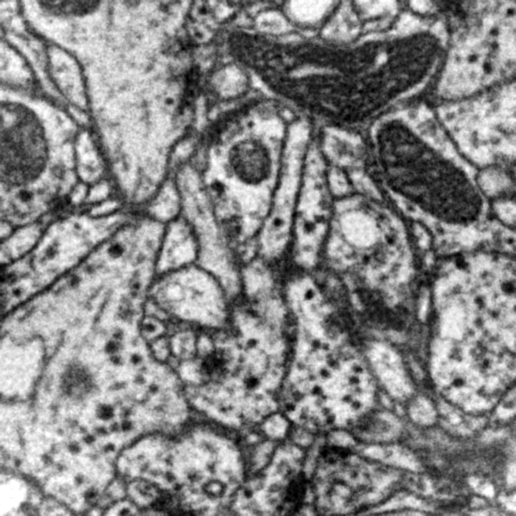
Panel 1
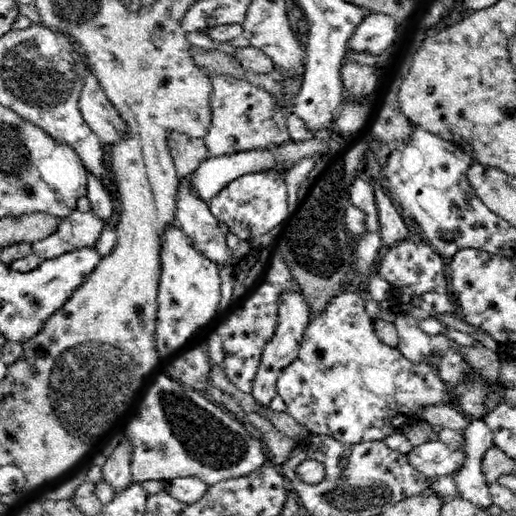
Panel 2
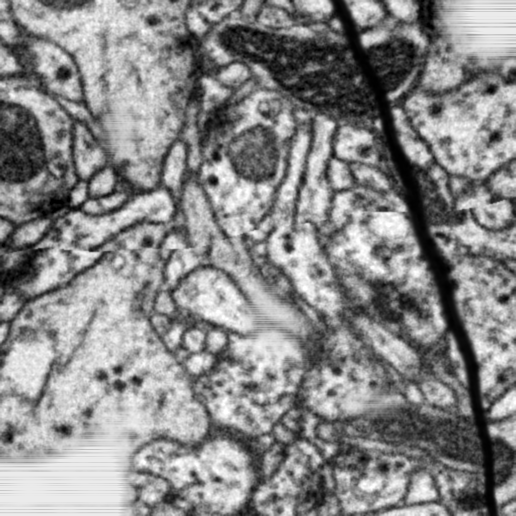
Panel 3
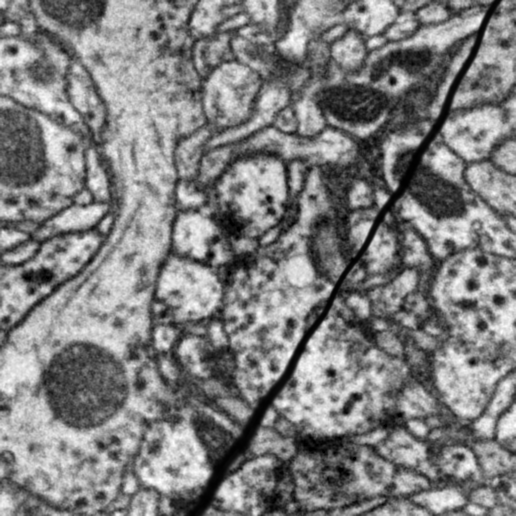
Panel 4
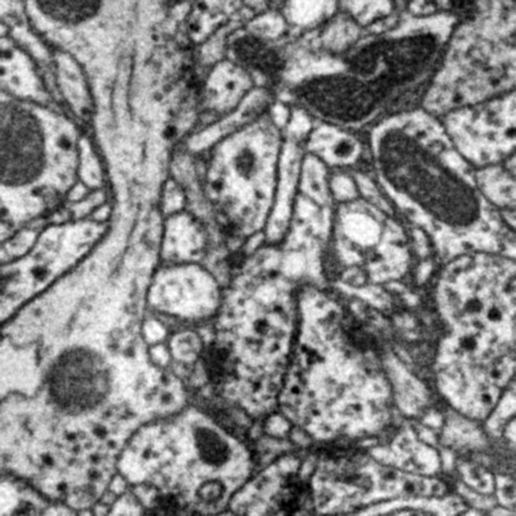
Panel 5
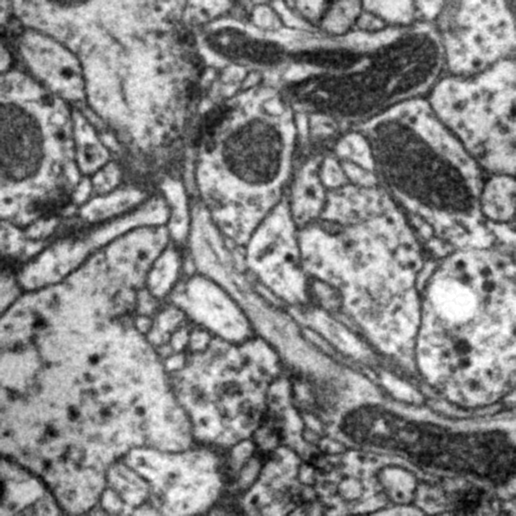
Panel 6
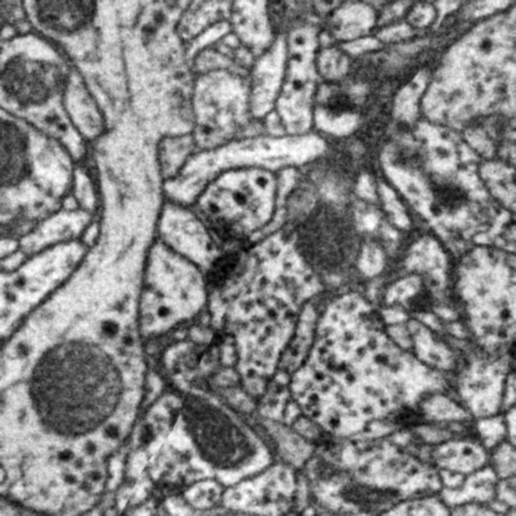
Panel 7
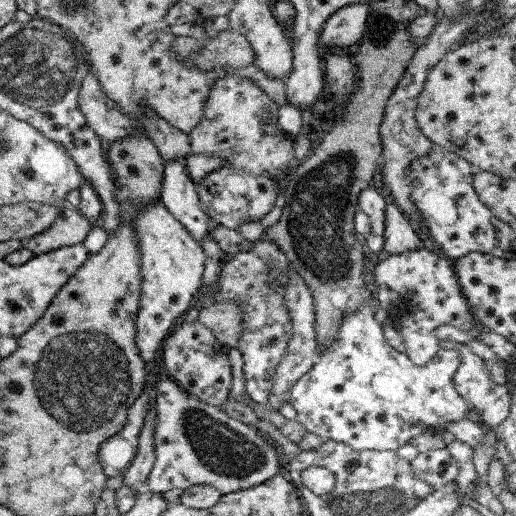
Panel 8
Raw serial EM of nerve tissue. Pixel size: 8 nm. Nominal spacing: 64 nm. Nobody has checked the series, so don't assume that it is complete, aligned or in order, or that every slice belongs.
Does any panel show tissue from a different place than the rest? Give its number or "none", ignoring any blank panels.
none

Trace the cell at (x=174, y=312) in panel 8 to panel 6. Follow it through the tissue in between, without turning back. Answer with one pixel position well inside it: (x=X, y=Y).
(x=203, y=301)

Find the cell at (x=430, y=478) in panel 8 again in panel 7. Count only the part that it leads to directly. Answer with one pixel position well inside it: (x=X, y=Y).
(x=464, y=456)

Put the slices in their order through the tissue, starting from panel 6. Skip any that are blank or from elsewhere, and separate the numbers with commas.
6, 3, 1, 5, 4, 7, 2, 8

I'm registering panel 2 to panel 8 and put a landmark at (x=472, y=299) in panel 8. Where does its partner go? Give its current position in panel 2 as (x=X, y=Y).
(x=464, y=293)

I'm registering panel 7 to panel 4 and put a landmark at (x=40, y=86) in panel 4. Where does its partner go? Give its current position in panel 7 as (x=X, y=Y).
(x=31, y=91)

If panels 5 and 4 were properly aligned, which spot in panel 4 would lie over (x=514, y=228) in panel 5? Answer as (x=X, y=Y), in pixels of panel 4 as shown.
(x=506, y=224)

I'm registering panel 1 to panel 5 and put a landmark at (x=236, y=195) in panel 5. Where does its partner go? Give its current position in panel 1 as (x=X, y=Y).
(x=236, y=195)

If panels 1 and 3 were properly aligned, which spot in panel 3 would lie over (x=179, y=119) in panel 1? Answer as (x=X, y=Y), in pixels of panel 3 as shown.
(x=180, y=117)

